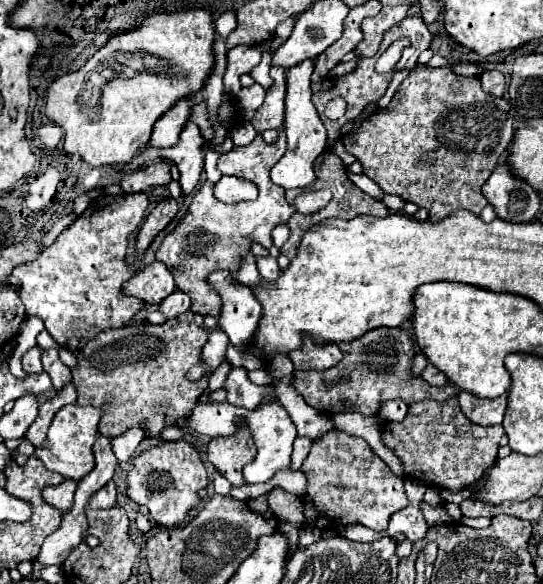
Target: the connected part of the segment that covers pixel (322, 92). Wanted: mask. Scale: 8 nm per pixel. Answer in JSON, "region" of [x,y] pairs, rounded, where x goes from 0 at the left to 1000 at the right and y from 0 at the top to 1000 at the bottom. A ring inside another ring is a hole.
{"region":[[[691,92],[687,99],[665,99],[654,123],[635,127],[635,130],[621,130],[621,134],[599,134],[599,137],[591,137],[591,140],[584,140],[584,144],[573,144],[573,154],[576,154],[573,171],[576,171],[580,185],[584,185],[584,195],[595,199],[591,205],[595,205],[595,212],[599,212],[599,219],[602,219],[602,236],[606,236],[606,240],[624,240],[624,236],[632,236],[632,233],[646,223],[643,212],[650,209],[650,202],[654,202],[676,178],[694,175],[694,171],[709,161],[709,154],[713,154],[713,147],[716,147],[716,140],[720,140],[720,127],[694,127],[694,123],[691,123],[691,103],[694,103],[694,92]],[[621,166],[635,168],[639,178],[637,192],[624,205],[602,205],[599,195],[595,195],[599,178],[602,178],[610,168]]]}

